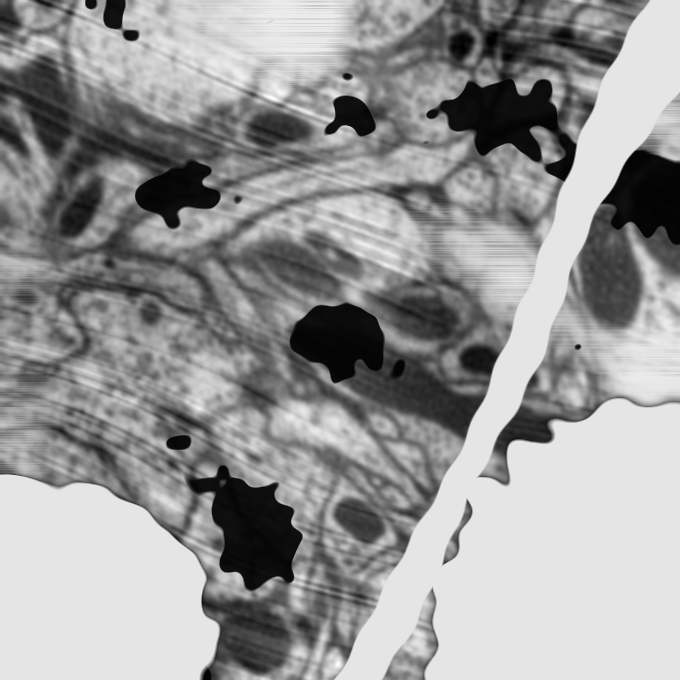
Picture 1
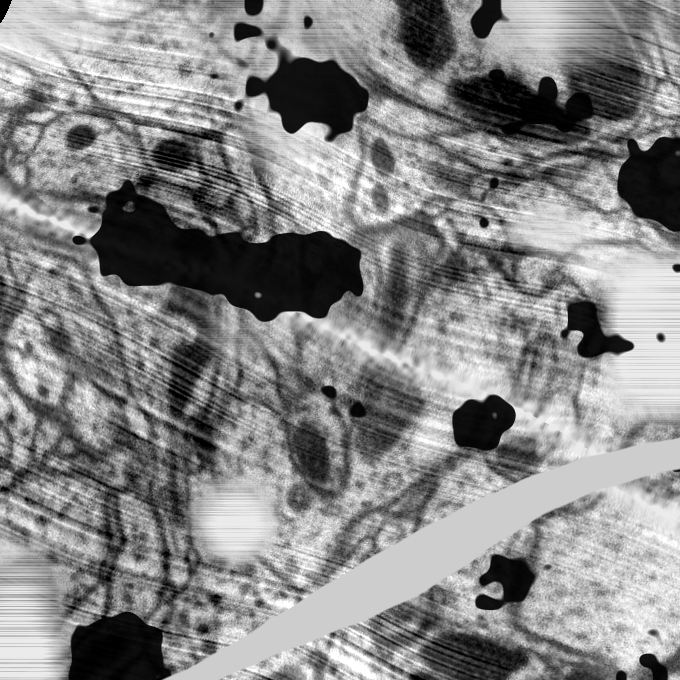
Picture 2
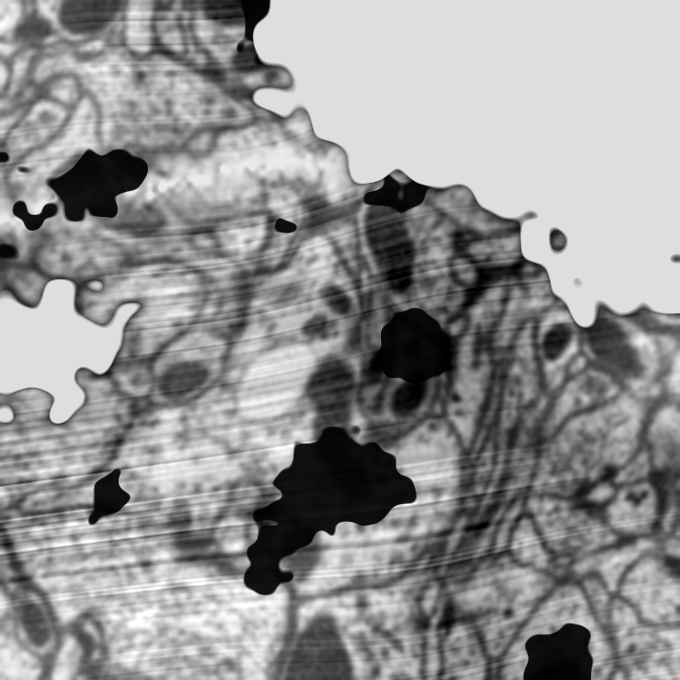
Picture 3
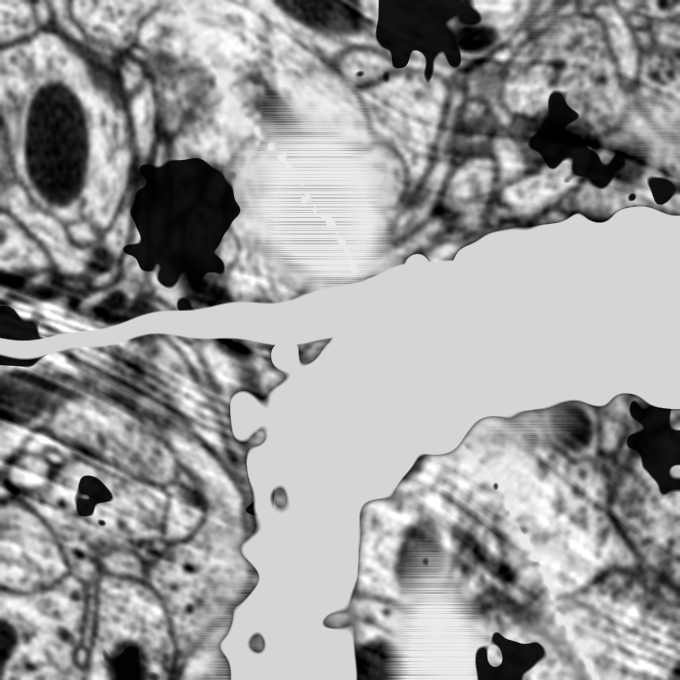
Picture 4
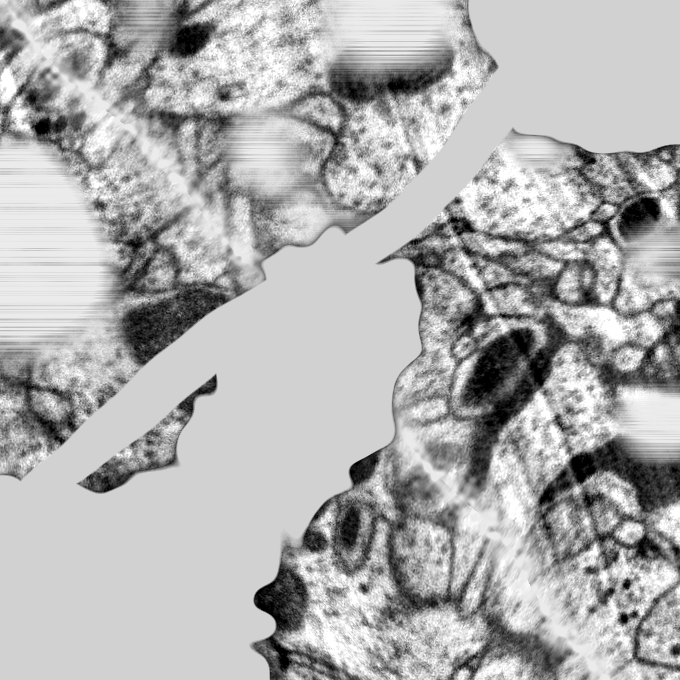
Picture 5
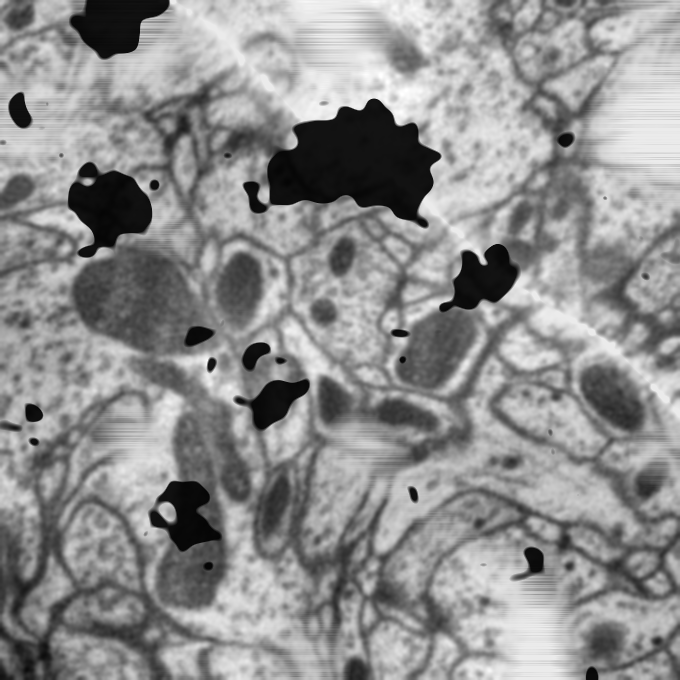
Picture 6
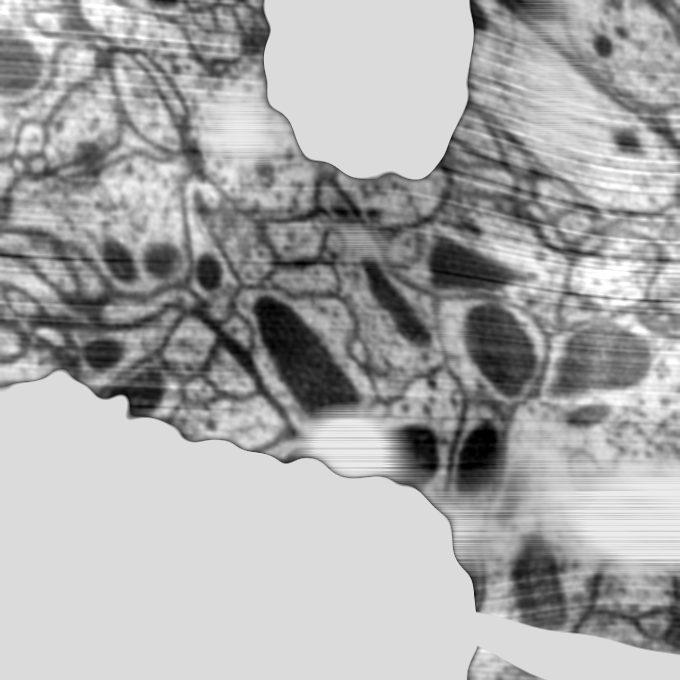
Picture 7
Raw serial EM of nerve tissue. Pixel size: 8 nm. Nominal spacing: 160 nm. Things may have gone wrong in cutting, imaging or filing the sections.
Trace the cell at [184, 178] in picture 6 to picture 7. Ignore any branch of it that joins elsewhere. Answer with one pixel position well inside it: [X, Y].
[571, 226]

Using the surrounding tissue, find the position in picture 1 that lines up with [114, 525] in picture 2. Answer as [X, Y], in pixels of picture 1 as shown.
[72, 432]

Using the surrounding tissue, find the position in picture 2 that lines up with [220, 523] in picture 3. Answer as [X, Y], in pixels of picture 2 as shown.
[415, 617]

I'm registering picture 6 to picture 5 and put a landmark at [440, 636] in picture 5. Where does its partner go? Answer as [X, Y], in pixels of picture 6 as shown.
[346, 555]

